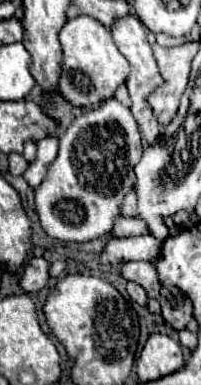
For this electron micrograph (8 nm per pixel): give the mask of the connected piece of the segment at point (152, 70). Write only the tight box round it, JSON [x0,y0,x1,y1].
[109,16,163,144]

